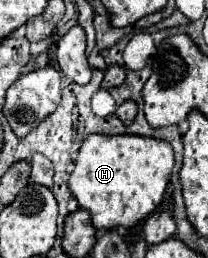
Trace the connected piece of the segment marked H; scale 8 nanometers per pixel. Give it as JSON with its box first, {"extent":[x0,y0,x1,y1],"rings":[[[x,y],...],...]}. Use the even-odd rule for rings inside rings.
{"extent":[69,134,173,228],"rings":[[[91,134],[81,142],[75,170],[69,178],[69,190],[79,206],[91,212],[95,228],[129,228],[139,220],[145,220],[161,204],[171,168],[173,150],[167,140],[131,134]]]}

